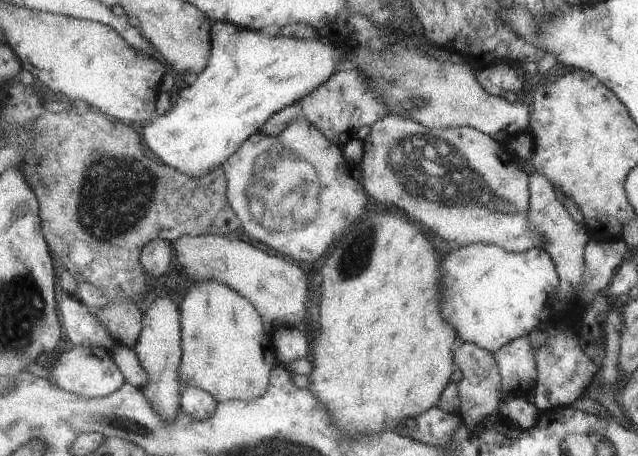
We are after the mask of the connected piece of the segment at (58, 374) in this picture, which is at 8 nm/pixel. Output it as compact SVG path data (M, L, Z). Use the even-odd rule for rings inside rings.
M77 345L71 352L63 353L48 371L50 376L47 380L54 386L87 399L111 397L128 384L111 350L104 347Z

